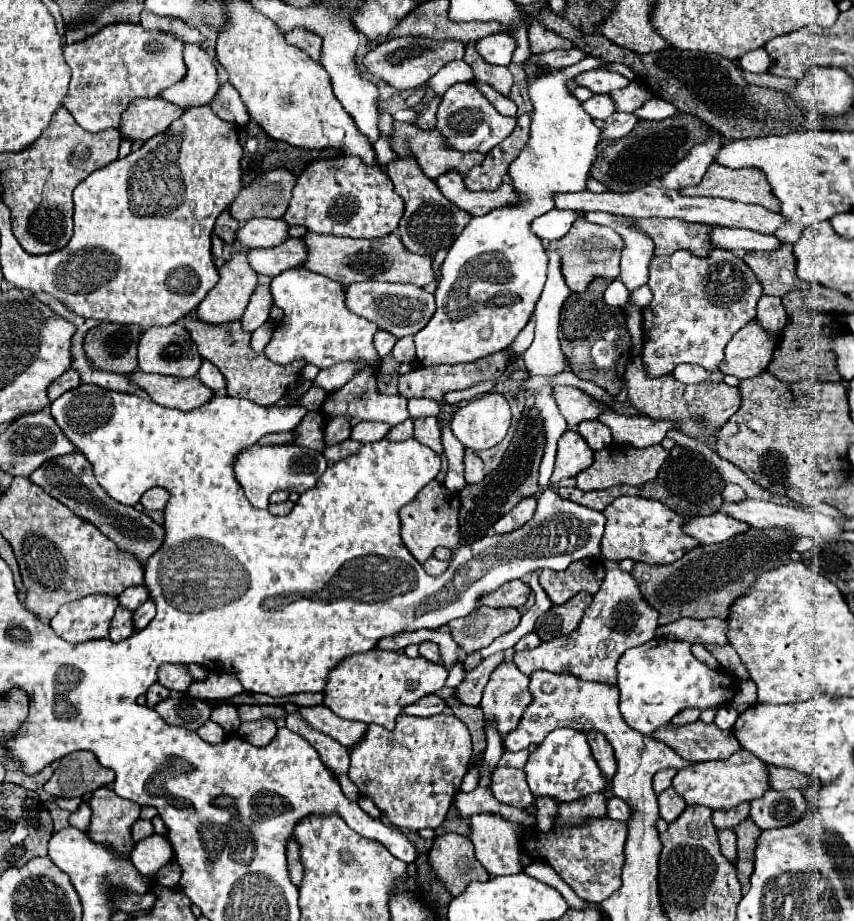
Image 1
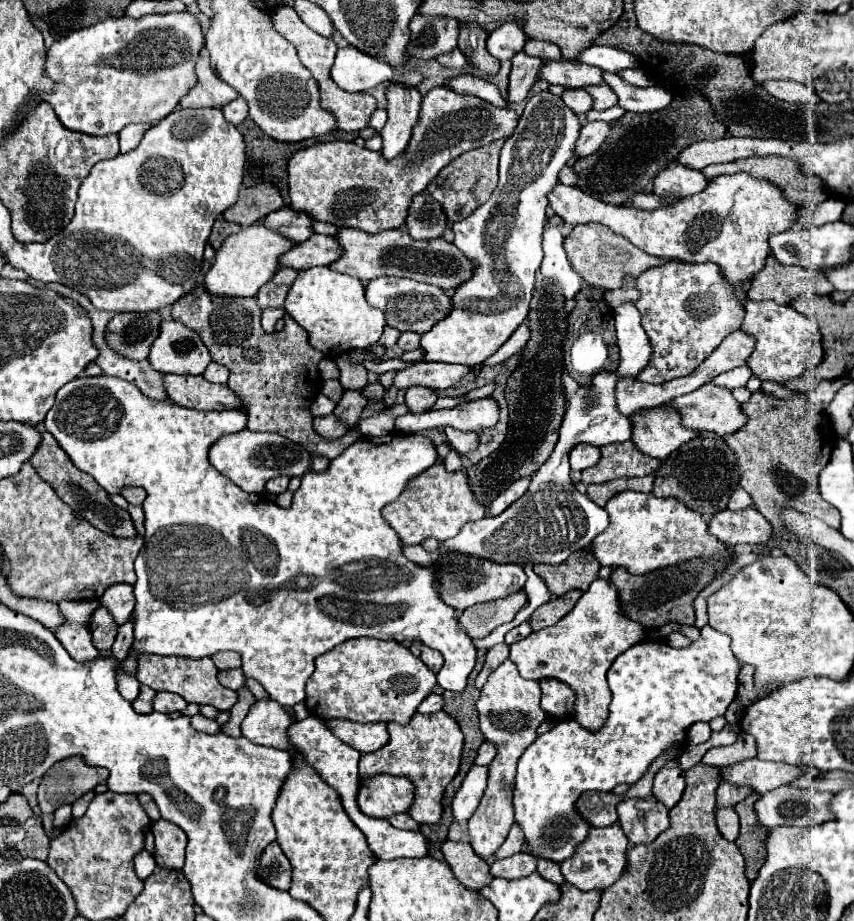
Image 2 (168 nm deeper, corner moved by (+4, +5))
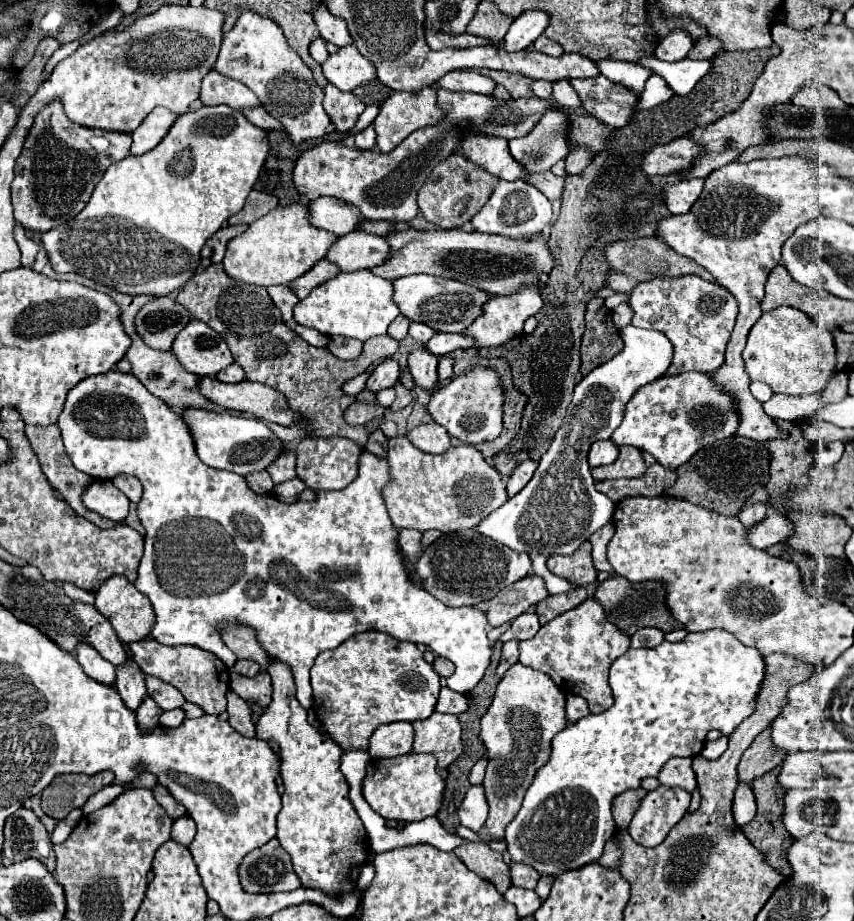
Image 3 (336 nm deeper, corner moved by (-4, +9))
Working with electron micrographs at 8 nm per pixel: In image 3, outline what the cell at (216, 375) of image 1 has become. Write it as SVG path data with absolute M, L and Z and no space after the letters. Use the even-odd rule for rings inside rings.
M233 363L233 365L225 367L225 369L221 369L215 377L219 381L223 381L223 383L239 383L239 381L245 379L245 373L243 373L243 369L237 363Z

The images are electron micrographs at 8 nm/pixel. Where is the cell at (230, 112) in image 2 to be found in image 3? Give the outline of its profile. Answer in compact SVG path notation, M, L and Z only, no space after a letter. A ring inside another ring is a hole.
M259 105L259 107L253 107L253 109L243 109L243 115L245 115L253 125L257 125L257 127L261 127L261 129L279 129L279 131L283 131L281 123L275 121L261 105Z

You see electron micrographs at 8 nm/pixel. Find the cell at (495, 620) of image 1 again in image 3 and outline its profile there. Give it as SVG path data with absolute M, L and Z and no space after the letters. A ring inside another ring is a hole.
M527 575L525 579L509 585L499 591L493 599L487 601L487 621L491 627L499 627L507 621L513 621L521 613L525 613L531 605L537 605L547 597L547 589L541 577Z

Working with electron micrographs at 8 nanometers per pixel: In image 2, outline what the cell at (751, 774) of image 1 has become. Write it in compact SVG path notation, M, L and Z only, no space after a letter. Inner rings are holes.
M747 759L731 767L723 767L723 779L731 781L733 785L747 785L755 793L767 793L775 787L789 785L791 781L799 779L803 773L821 775L815 767L799 767L787 763L769 763L761 759Z

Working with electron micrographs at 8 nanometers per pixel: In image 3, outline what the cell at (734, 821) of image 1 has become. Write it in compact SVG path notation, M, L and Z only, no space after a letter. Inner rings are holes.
M765 729L761 735L755 737L755 741L749 745L749 749L743 753L739 765L737 765L737 779L739 783L751 785L755 779L763 777L767 771L775 769L779 761L783 761L785 755L775 753L775 747L771 745L771 731Z

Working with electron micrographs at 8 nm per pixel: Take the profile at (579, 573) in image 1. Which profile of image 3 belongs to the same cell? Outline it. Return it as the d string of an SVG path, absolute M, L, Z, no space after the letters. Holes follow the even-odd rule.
M585 541L573 555L551 555L547 559L547 567L551 573L565 577L571 585L583 587L597 581L597 569L591 559L591 543Z

